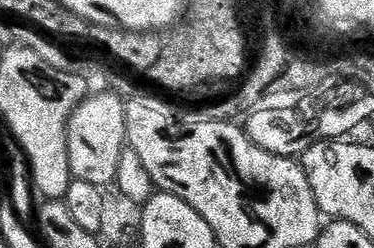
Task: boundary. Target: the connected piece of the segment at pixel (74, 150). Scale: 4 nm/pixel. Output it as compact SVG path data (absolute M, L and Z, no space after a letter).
M103 89L100 95L88 94L71 115L67 125L69 169L72 176L81 181L89 181L89 185L97 185L104 189L110 188L117 177L117 165L121 165L121 153L127 142L125 129L124 100L110 90Z

